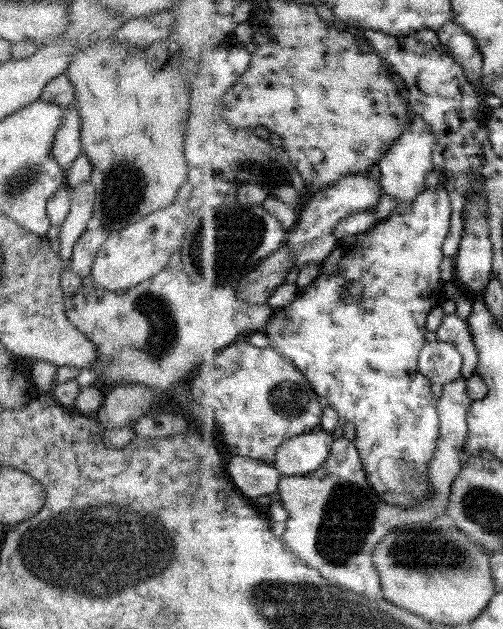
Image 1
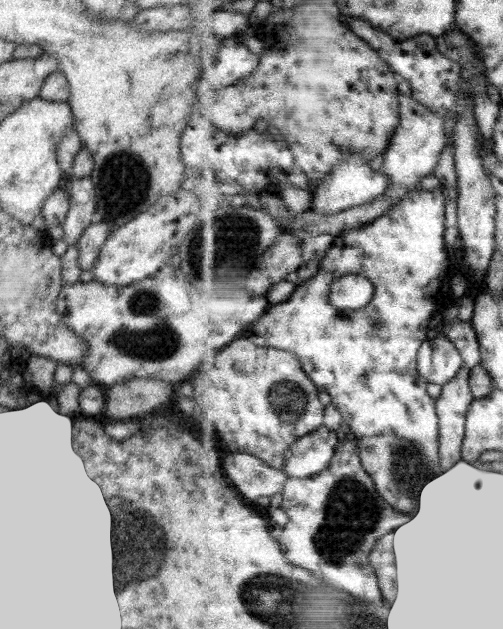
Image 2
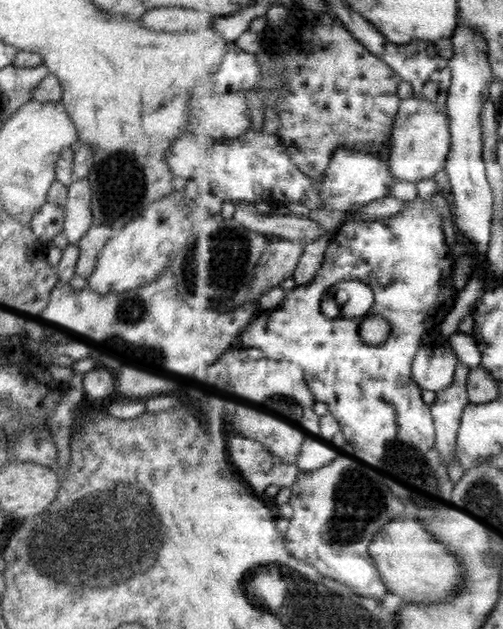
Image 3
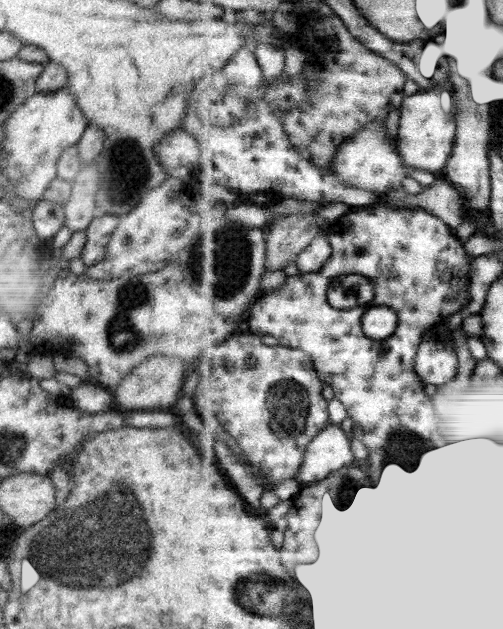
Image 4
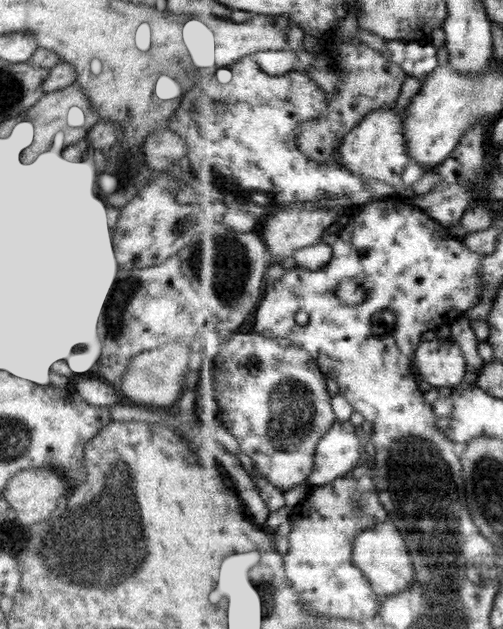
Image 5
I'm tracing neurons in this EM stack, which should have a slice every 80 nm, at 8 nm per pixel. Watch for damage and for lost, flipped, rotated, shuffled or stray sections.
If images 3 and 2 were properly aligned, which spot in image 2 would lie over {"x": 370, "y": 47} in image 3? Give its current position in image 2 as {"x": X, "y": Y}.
{"x": 371, "y": 45}

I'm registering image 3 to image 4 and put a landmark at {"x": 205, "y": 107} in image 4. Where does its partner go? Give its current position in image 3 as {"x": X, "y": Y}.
{"x": 201, "y": 115}

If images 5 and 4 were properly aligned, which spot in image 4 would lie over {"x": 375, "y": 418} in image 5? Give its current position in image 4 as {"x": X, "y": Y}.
{"x": 371, "y": 417}

